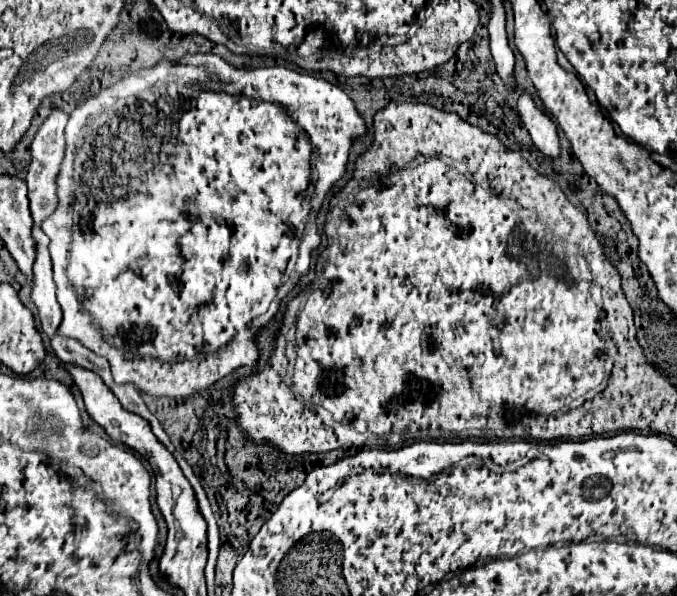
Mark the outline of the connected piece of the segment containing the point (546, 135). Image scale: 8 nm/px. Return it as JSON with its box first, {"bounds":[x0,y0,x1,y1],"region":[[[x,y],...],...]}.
{"bounds":[518,91,560,157],"region":[[[522,91],[518,99],[518,113],[522,117],[522,123],[530,131],[530,137],[534,145],[546,155],[546,157],[558,157],[560,155],[560,143],[558,143],[558,133],[554,121],[544,115],[532,101],[530,93]]]}

